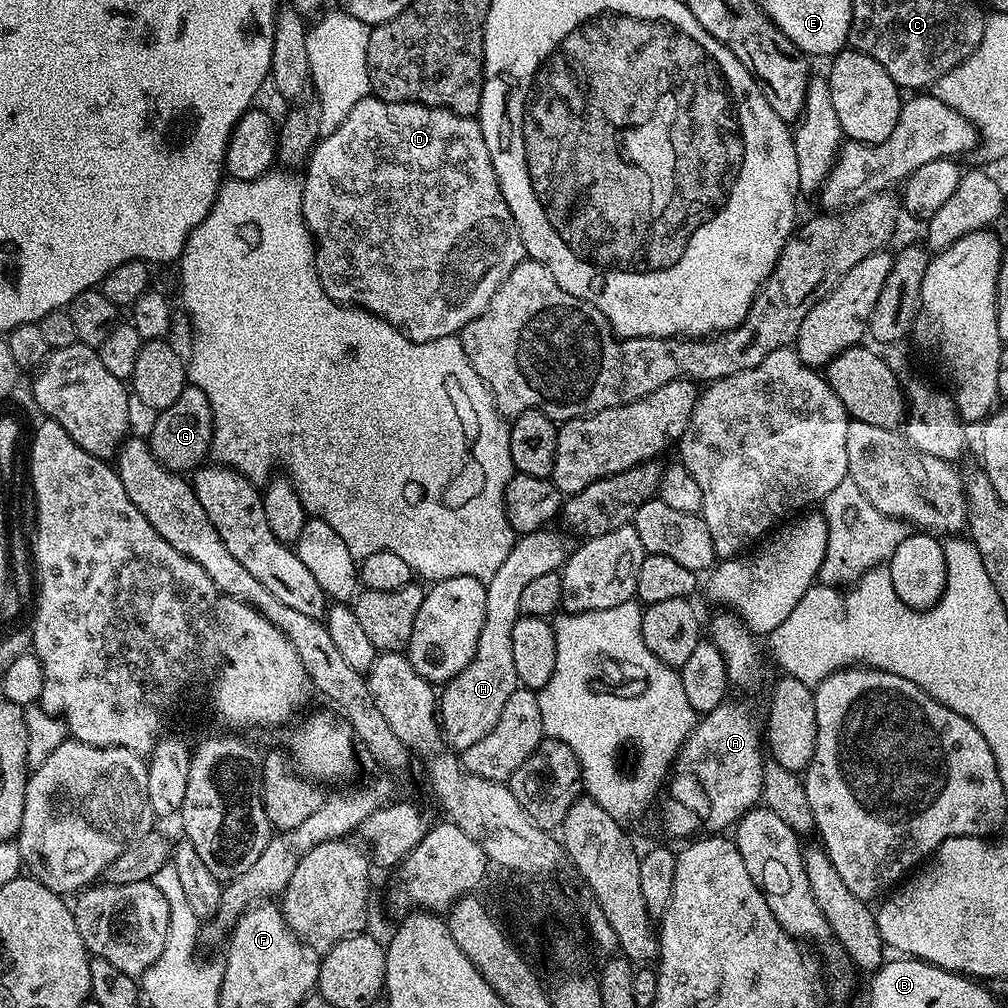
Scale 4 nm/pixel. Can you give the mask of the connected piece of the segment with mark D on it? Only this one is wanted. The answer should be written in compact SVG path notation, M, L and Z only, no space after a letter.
M369 94L361 98L348 117L316 145L304 174L302 214L304 225L311 232L316 246L316 269L322 290L326 290L334 302L364 308L382 317L414 342L430 342L459 334L470 321L484 313L486 306L490 306L490 298L494 298L498 286L502 286L510 270L514 270L514 266L526 258L520 228L514 222L514 214L510 214L510 206L506 206L506 198L502 198L490 150L486 150L486 138L482 138L479 119L459 116L448 108L433 108L431 104L386 102Z

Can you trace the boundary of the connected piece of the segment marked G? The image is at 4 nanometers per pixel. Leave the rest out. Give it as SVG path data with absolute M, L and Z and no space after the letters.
M189 383L182 394L178 394L178 402L168 409L157 411L154 418L156 421L152 424L152 433L147 433L146 439L154 458L158 458L162 466L171 472L188 474L207 461L204 459L213 451L212 411L210 401L206 399L206 394L202 394L202 390L198 390L198 386Z

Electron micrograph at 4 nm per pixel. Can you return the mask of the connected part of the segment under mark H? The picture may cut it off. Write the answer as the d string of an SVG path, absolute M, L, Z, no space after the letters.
M552 531L517 535L510 554L506 554L506 562L502 562L502 566L498 566L498 570L486 582L486 618L478 636L478 650L474 652L470 666L443 685L438 696L442 735L453 749L463 750L474 746L478 738L486 738L486 734L494 730L498 714L502 714L502 706L506 706L506 698L510 698L520 684L514 670L512 637L514 622L518 622L522 615L522 593L532 579L547 572L559 572L570 551L569 537L563 531Z

